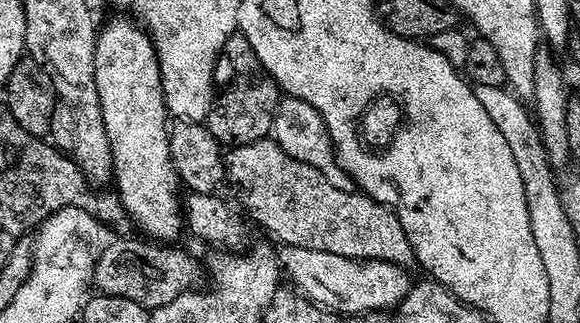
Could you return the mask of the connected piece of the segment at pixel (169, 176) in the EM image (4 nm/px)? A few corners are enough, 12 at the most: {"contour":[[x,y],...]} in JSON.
{"contour":[[136,20],[97,35],[115,192],[157,243],[183,233],[157,52]]}

